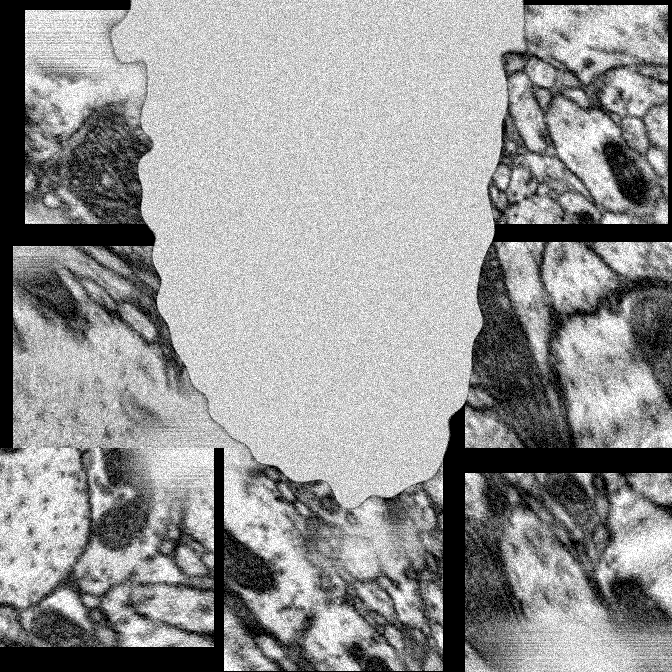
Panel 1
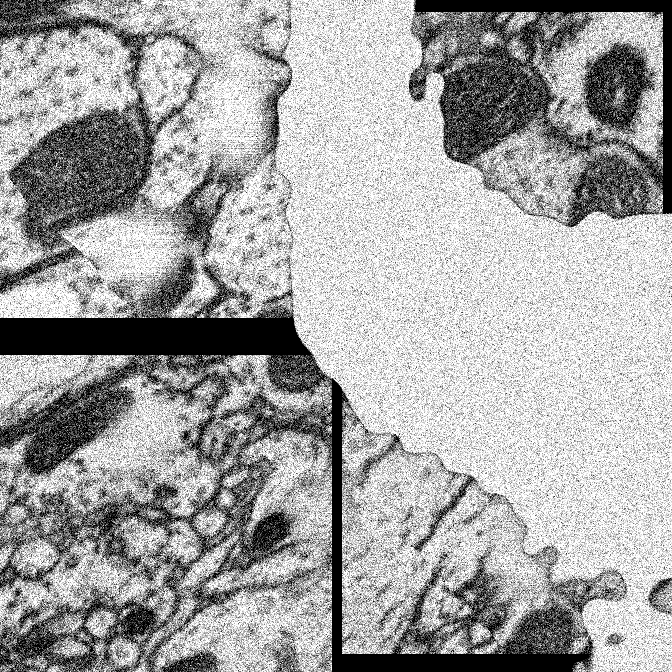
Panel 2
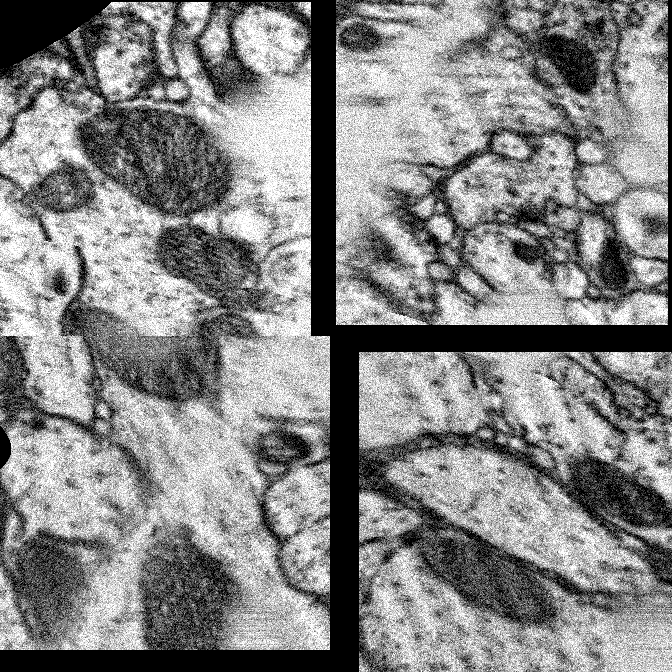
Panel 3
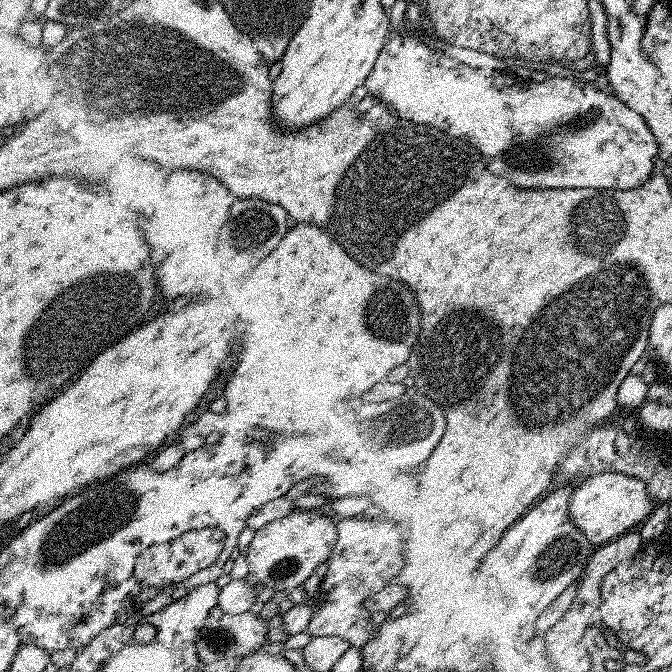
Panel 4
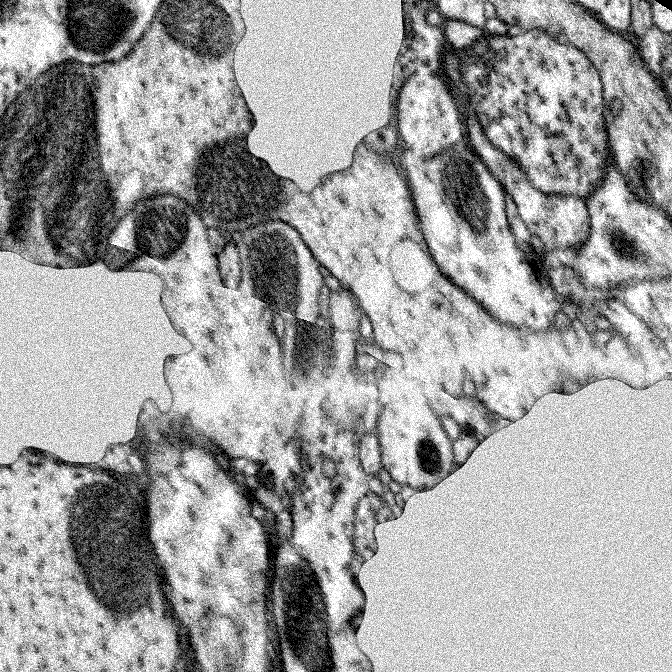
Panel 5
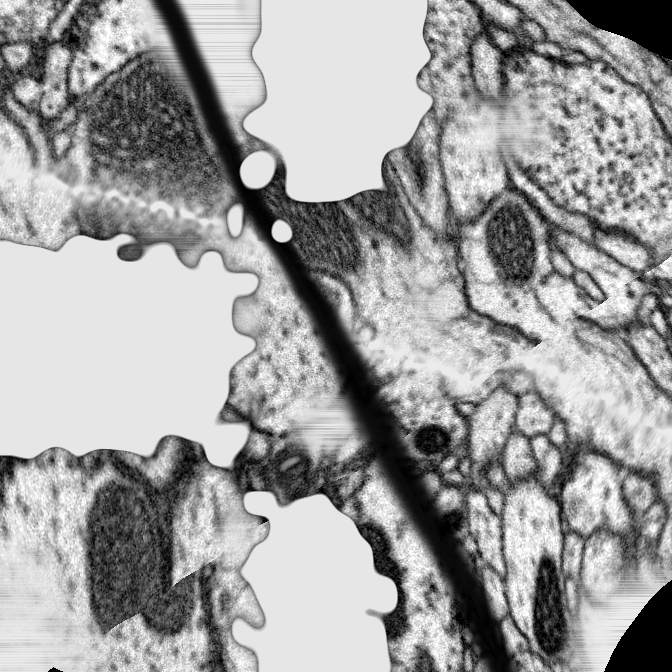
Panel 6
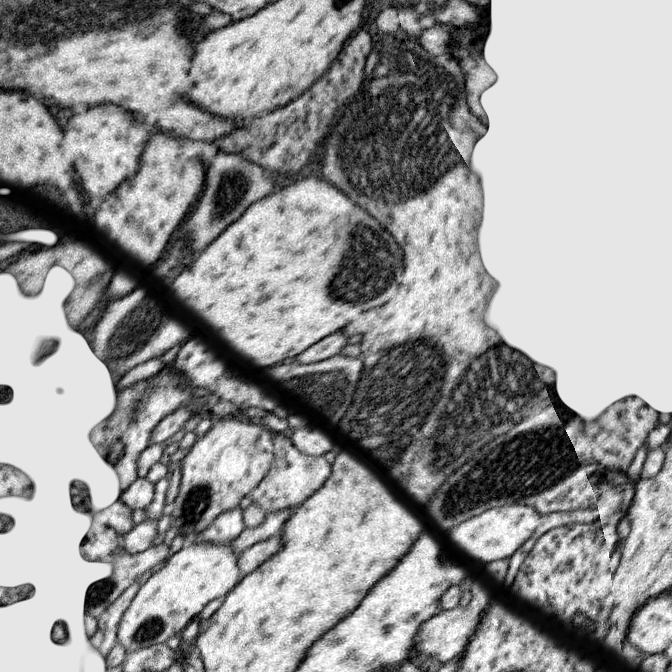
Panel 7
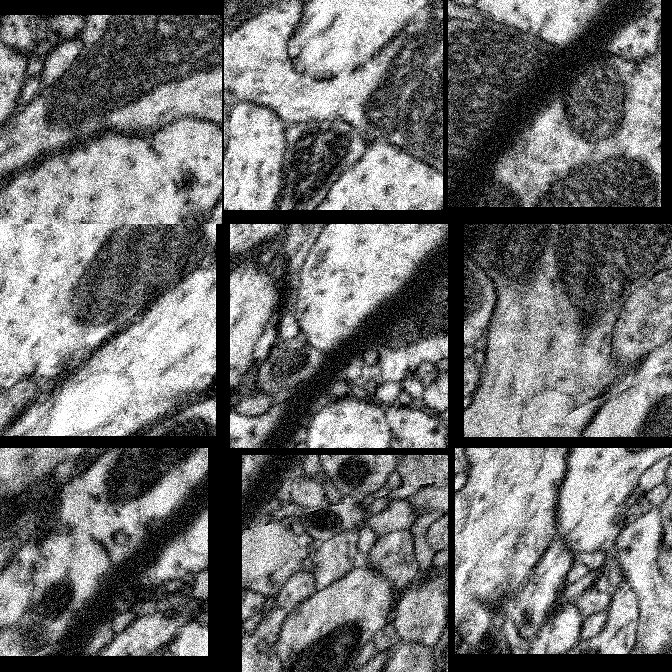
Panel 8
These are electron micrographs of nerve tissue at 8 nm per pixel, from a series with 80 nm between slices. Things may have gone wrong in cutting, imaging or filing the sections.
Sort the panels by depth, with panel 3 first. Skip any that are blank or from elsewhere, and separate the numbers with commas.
3, 4, 5, 8, 6, 1, 2, 7

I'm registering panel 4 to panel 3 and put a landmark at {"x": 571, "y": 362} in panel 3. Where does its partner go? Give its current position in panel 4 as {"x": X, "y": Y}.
{"x": 209, "y": 556}

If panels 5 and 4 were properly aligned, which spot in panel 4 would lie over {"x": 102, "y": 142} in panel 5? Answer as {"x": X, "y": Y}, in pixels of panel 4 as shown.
{"x": 421, "y": 226}

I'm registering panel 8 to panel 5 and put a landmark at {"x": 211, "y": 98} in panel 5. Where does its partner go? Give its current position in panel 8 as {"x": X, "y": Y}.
{"x": 538, "y": 141}

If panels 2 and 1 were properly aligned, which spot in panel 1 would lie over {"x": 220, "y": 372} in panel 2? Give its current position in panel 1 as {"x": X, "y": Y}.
{"x": 127, "y": 598}

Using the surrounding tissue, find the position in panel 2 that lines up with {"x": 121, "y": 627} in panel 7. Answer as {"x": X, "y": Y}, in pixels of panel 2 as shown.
{"x": 165, "y": 657}

